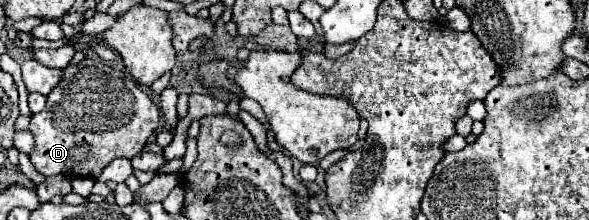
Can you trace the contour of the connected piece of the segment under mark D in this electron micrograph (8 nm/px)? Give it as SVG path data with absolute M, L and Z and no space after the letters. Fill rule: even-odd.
M83 59L79 65L69 65L63 69L63 79L53 89L53 93L47 95L45 109L31 117L29 131L35 139L35 149L29 155L31 163L43 177L65 175L95 179L113 159L133 159L137 153L141 153L151 133L159 127L159 115L159 107L139 89L129 73L117 71L97 59Z

